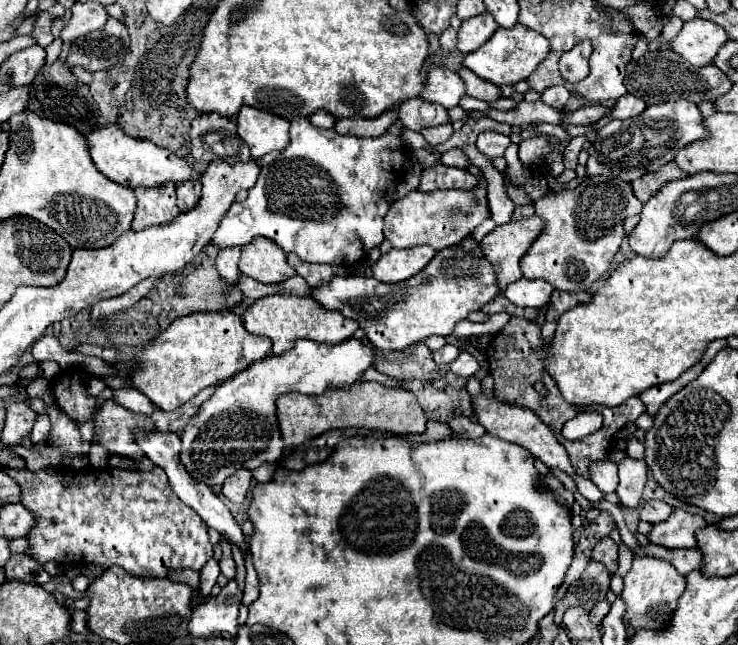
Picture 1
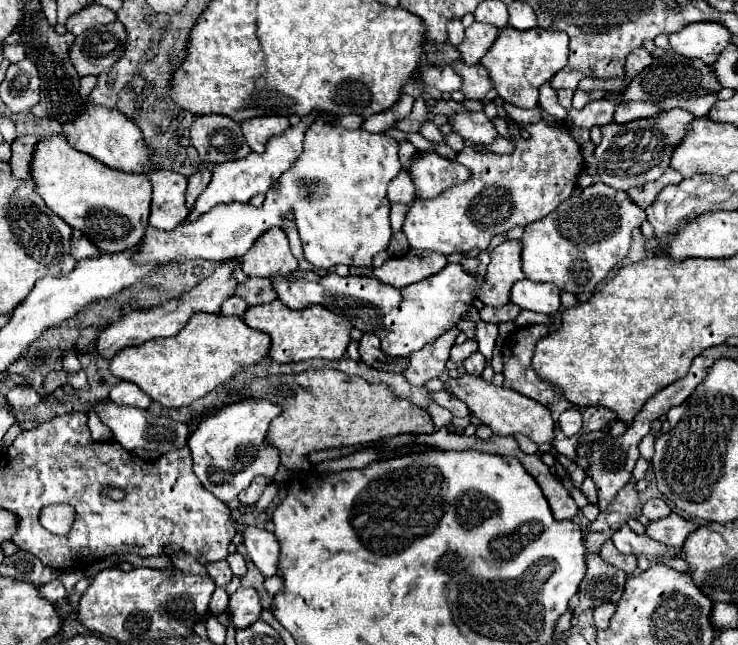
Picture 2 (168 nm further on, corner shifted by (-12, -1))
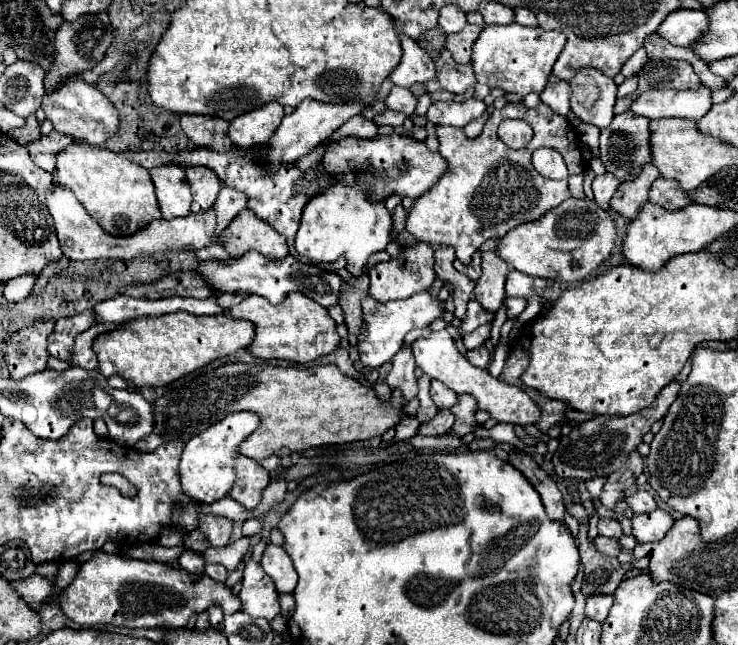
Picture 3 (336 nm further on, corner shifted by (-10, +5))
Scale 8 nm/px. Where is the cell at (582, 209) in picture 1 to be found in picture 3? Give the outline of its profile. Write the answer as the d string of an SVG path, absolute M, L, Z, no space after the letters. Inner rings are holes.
M568 198L558 208L552 208L538 220L520 224L510 230L496 252L518 272L540 276L544 280L582 282L586 280L614 250L616 222L610 208L602 208L590 198Z

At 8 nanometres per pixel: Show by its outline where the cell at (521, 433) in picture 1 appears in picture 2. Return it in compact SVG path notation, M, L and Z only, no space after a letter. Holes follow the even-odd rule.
M462 374L460 378L448 378L446 380L450 392L460 398L470 412L482 422L486 424L496 436L514 436L514 434L522 434L528 436L530 440L534 440L536 444L550 444L554 438L554 420L550 416L550 410L542 404L538 404L536 400L530 400L528 396L522 396L516 390L504 388L504 386L494 386L492 382L486 382L480 376L472 376L472 374Z

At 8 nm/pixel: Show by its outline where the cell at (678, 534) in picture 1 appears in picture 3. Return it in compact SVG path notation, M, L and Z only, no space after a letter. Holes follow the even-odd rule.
M656 508L648 514L638 514L632 518L632 532L638 542L656 542L666 536L666 532L672 528L674 518L670 512Z

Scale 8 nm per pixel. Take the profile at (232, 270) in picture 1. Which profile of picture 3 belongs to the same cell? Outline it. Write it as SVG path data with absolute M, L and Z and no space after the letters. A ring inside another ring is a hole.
M96 324L96 326L92 326L92 328L88 328L86 332L82 332L82 334L78 334L76 336L76 344L74 344L74 348L72 348L72 364L78 364L78 366L82 366L82 368L86 368L86 370L96 370L96 352L92 350L92 346L94 346L94 340L100 336L100 334L104 334L104 332L112 332L112 330L116 330L116 328L120 328L120 324Z

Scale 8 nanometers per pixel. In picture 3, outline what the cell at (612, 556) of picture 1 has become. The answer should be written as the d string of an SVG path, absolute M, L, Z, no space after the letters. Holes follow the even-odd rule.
M596 536L594 538L594 544L606 556L618 556L622 552L622 546L620 546L618 540L610 540L610 538L604 538L604 536Z

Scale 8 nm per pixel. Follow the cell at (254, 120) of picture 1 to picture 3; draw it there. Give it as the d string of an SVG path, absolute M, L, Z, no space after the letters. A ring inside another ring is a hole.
M266 104L254 112L246 112L230 122L230 140L234 140L234 144L244 150L268 142L282 118L284 110L280 104Z

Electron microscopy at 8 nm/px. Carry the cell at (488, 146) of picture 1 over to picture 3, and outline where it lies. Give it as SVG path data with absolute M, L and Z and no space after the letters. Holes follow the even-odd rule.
M470 98L466 102L434 102L428 108L426 118L432 124L448 124L464 128L468 122L480 118L486 112L486 104L482 100Z

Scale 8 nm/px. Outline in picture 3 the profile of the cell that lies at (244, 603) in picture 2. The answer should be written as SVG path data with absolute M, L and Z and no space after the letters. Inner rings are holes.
M246 562L238 598L242 602L242 612L254 618L262 616L266 620L272 620L276 614L280 614L278 592L274 588L274 582L270 580L270 576L266 576L266 572L262 572L258 562Z

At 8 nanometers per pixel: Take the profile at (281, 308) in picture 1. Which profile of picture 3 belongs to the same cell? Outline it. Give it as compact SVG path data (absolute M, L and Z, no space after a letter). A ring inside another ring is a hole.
M252 294L230 308L230 314L234 318L250 320L256 326L256 338L248 348L250 354L256 358L280 358L306 364L334 352L340 346L336 322L330 318L328 310L302 294L290 294L278 306L272 306L264 296Z

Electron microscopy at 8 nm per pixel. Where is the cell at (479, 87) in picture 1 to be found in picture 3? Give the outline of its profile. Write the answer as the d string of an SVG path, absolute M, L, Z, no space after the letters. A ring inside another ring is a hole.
M442 50L438 56L438 82L444 90L454 94L464 94L468 88L476 86L476 76L472 64L456 64L448 50Z

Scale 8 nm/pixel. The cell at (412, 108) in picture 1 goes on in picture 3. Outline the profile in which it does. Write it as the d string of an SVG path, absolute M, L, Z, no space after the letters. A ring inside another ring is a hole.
M386 110L386 112L382 112L382 114L378 114L378 116L374 118L374 122L376 122L378 126L382 126L382 124L402 126L404 120L406 120L406 114L404 114L404 112L394 112L394 110Z

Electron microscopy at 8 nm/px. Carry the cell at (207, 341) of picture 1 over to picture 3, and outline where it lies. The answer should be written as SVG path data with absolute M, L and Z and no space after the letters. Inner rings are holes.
M172 312L162 316L144 316L128 320L122 328L98 336L94 352L104 376L118 374L136 388L142 386L168 386L210 362L248 348L254 340L254 324L236 320L228 314L194 316L188 312Z

